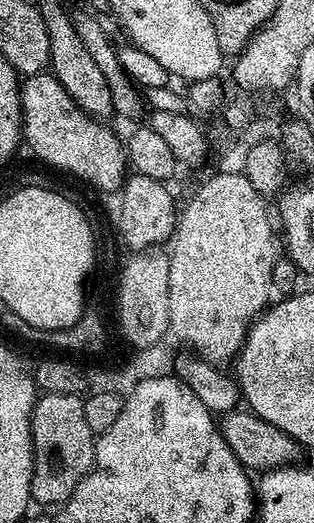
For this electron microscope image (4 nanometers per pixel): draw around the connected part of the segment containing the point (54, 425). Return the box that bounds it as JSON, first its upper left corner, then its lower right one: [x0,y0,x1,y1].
[32,393,97,507]

